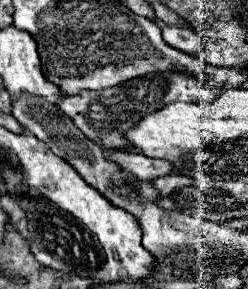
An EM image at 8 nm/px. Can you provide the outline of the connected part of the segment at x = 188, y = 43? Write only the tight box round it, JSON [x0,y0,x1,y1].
[162,25,202,55]

